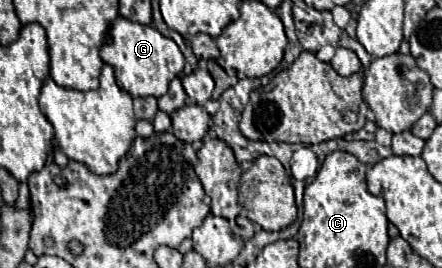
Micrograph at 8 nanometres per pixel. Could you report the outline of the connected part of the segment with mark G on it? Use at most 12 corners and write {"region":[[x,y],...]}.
{"region":[[117,17],[101,59],[131,97],[161,97],[185,65],[173,39]]}

